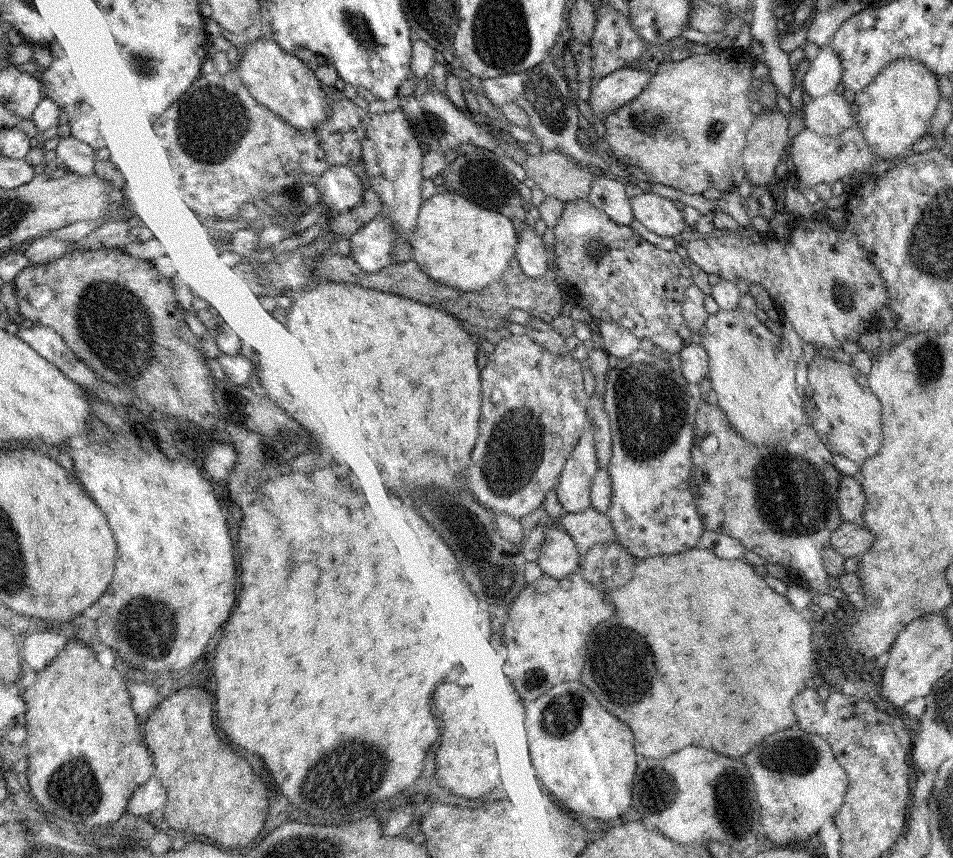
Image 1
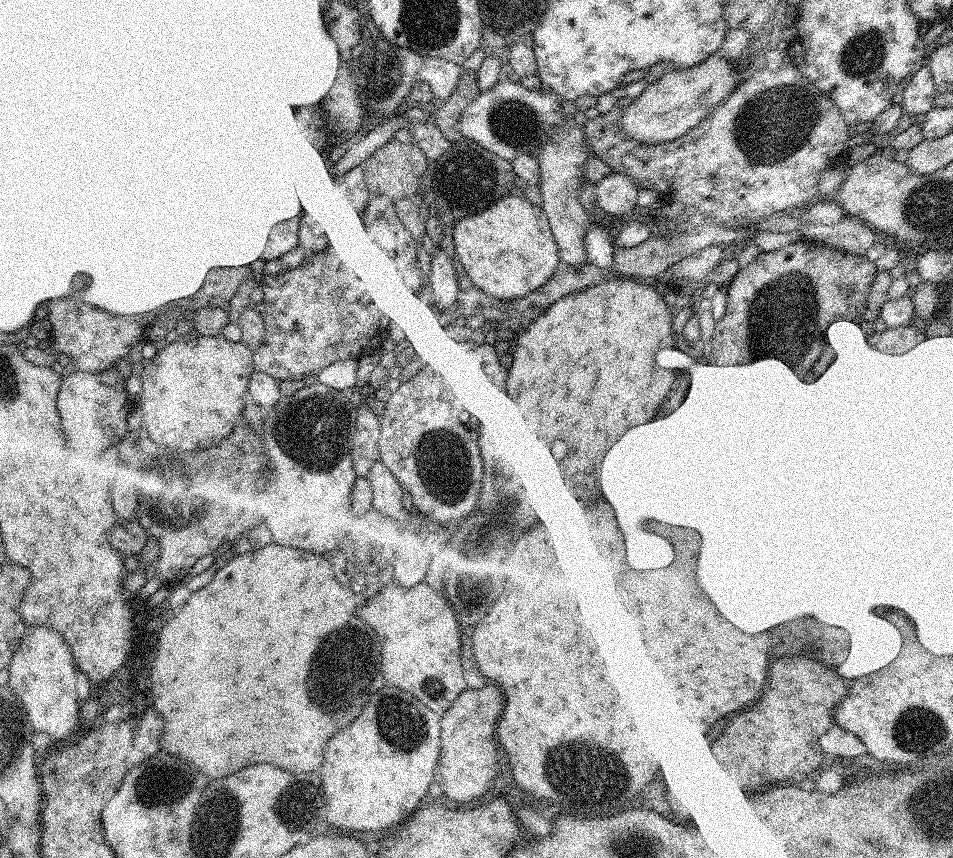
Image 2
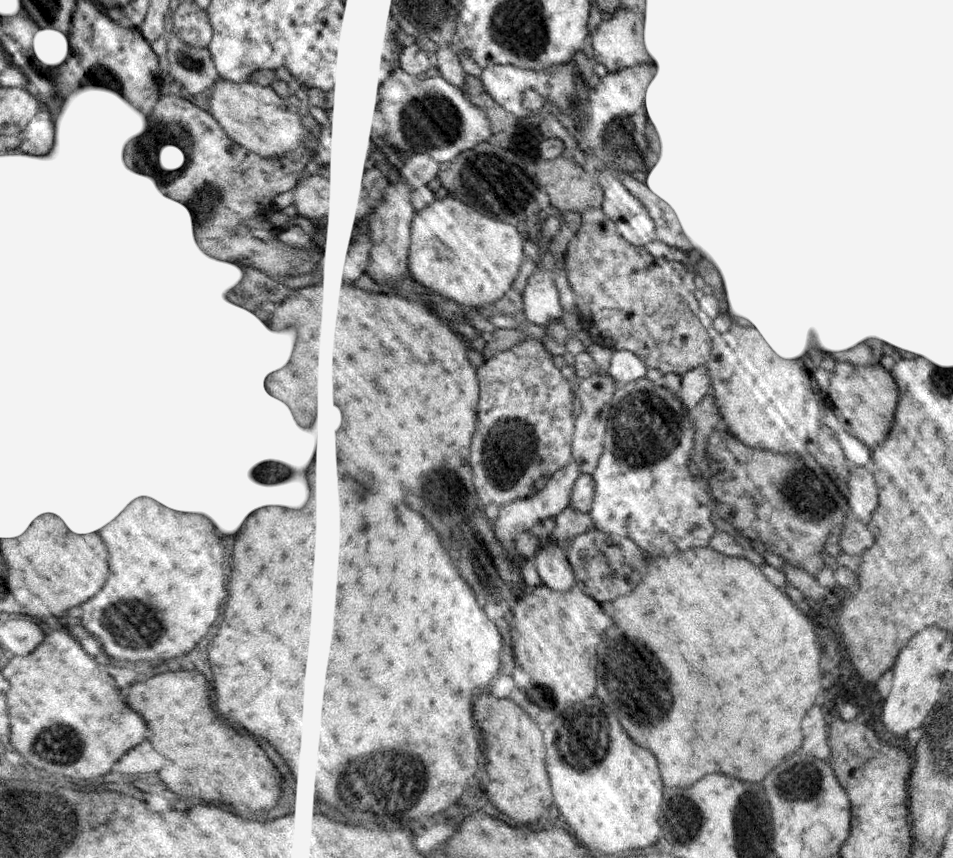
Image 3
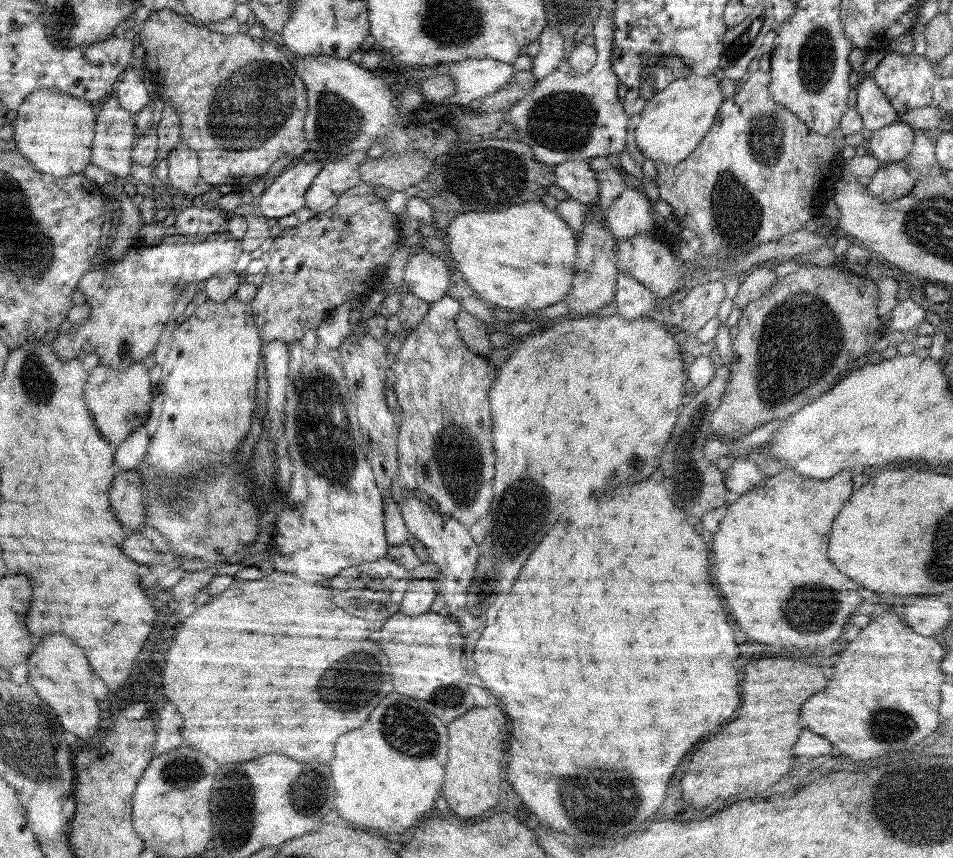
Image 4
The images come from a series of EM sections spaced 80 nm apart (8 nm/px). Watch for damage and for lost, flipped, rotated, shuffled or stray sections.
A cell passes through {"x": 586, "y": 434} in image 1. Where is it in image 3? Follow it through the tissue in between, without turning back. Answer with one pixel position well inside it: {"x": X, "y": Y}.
{"x": 520, "y": 516}

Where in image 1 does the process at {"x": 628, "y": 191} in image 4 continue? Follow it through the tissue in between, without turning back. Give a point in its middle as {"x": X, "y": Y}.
{"x": 340, "y": 190}

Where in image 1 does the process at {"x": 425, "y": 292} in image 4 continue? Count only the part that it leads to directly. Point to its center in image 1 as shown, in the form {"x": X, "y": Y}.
{"x": 532, "y": 258}

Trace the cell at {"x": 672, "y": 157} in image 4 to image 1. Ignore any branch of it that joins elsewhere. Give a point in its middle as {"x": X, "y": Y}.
{"x": 291, "y": 92}

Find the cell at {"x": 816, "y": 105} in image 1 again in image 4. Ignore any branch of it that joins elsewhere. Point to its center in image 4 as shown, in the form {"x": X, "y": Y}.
{"x": 115, "y": 130}

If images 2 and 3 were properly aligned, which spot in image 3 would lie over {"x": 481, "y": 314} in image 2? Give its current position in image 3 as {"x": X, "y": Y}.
{"x": 501, "y": 317}

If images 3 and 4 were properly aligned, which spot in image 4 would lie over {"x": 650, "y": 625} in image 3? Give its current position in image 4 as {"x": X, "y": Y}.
{"x": 336, "y": 638}

